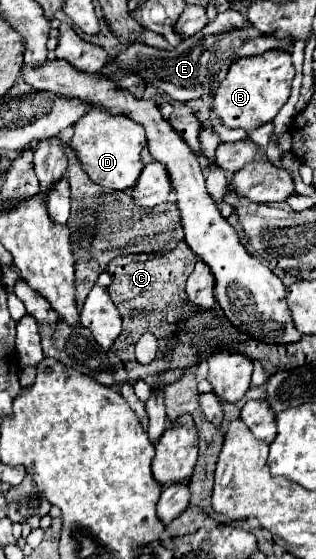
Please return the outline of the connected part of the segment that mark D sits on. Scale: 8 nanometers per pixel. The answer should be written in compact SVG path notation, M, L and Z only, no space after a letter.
M94 106L72 128L74 136L70 140L70 148L94 184L100 184L108 190L124 190L136 184L144 168L140 160L140 152L146 146L142 124L130 120L124 114L112 114L106 108Z

